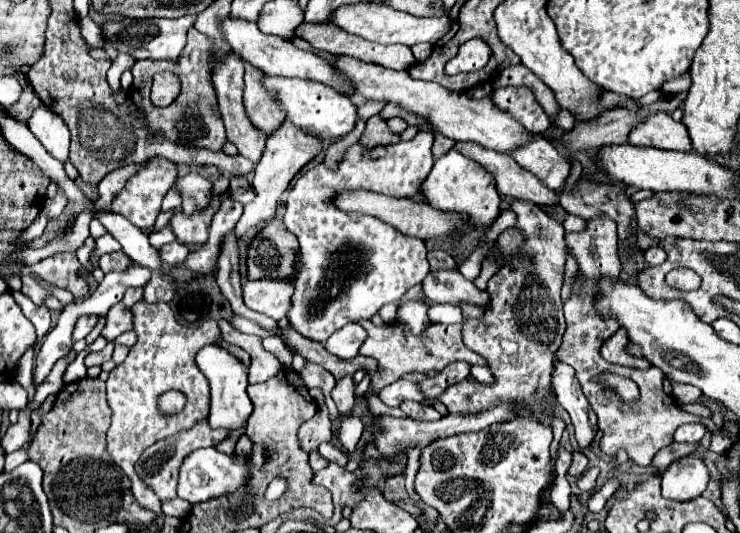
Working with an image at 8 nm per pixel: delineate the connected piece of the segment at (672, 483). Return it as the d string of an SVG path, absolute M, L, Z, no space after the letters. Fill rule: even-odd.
M682 457L662 473L662 497L670 501L692 501L700 497L710 481L702 459Z

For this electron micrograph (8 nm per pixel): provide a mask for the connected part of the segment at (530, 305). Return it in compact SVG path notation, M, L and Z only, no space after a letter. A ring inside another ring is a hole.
M514 201L512 211L518 217L514 227L522 231L524 243L512 253L514 259L510 259L488 281L486 291L490 295L490 303L484 309L484 315L480 319L464 321L462 331L466 347L486 359L494 383L482 385L478 381L466 379L450 387L446 395L434 399L442 401L450 413L484 411L486 407L494 407L494 403L502 403L506 399L514 399L514 403L526 403L530 395L538 395L542 387L550 387L554 355L566 331L560 299L566 263L566 231L562 223L548 217L534 203ZM516 255L524 255L526 259L516 259Z

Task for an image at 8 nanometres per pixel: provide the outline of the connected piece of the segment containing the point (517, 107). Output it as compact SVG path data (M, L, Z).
M526 85L494 89L494 103L498 103L498 107L504 111L510 111L510 115L532 133L544 133L552 125L550 117L536 101L532 89Z

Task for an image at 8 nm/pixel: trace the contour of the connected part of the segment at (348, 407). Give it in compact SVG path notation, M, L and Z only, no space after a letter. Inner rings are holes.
M348 375L348 377L338 379L336 387L330 393L342 415L350 415L352 413L352 407L354 407L354 387L356 387L354 379Z

